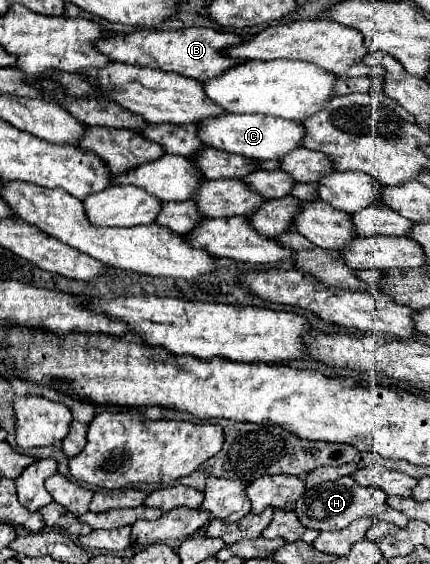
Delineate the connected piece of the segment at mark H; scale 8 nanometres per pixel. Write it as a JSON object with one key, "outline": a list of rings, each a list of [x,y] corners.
{"outline":[[[341,477],[337,481],[321,483],[321,485],[315,485],[313,489],[307,489],[299,497],[295,513],[305,527],[315,529],[315,531],[345,529],[351,521],[355,521],[359,517],[373,517],[373,519],[381,519],[381,521],[387,521],[393,525],[405,525],[409,521],[401,511],[395,511],[387,505],[387,495],[381,489],[361,487],[353,481],[353,477]]]}

